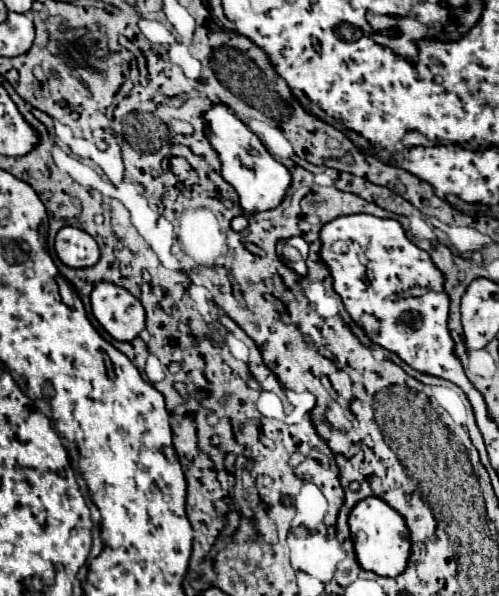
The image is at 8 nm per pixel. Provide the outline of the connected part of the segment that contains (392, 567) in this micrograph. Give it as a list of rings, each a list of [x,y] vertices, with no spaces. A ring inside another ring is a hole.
[[[372,496],[354,506],[350,514],[350,532],[352,532],[352,542],[356,548],[358,564],[364,570],[372,570],[380,576],[398,576],[400,572],[406,570],[410,552],[412,552],[410,530],[404,518],[382,498]]]

